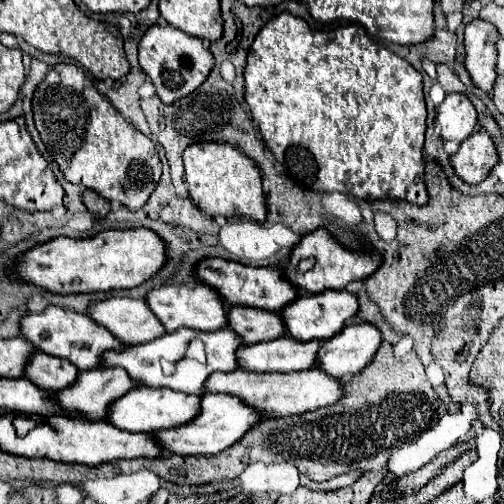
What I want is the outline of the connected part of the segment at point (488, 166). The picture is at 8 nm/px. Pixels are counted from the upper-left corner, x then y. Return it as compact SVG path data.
M482 130L464 140L464 144L460 144L460 150L450 158L454 172L470 186L480 184L490 174L496 162L498 154L494 142Z

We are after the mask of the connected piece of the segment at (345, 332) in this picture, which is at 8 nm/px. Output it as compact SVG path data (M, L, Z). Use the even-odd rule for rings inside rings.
M346 324L322 346L316 366L334 380L358 374L378 350L382 338L372 324Z

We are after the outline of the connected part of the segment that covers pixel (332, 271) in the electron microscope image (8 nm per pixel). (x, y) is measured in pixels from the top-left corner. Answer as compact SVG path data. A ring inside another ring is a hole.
M314 230L306 234L292 250L288 256L288 264L282 268L284 278L288 276L288 282L298 288L300 292L308 294L318 294L324 290L344 290L352 280L364 280L368 274L372 274L380 264L378 254L368 254L368 252L350 252L344 246L340 246L326 230ZM302 260L314 260L314 266L310 270L300 270L298 264Z

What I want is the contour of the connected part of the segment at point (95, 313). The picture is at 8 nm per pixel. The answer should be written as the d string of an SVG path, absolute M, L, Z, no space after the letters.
M142 298L98 300L88 306L86 314L124 344L142 344L164 334L164 328L160 328Z

